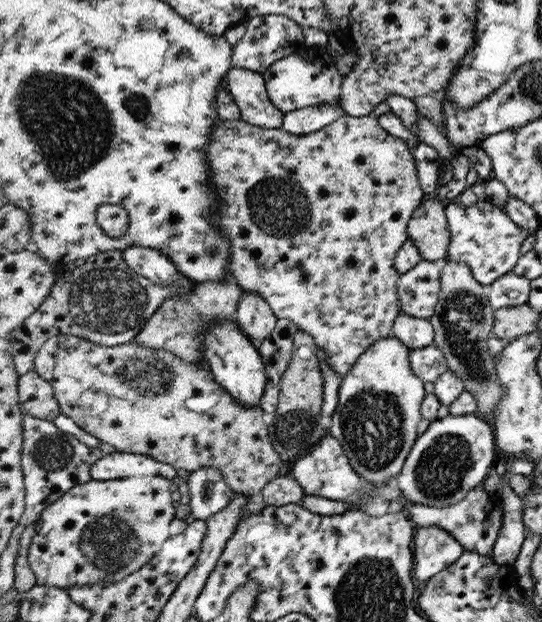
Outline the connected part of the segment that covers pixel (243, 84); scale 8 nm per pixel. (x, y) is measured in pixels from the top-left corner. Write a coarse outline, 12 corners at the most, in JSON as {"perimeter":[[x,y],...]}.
{"perimeter":[[233,67],[224,86],[240,119],[281,128],[262,73]]}

